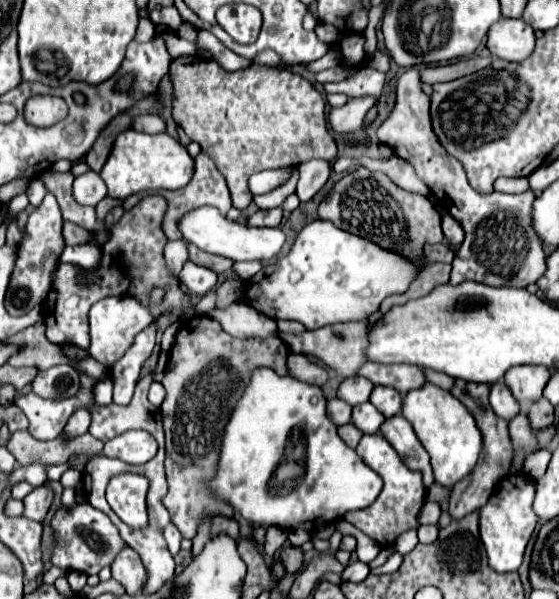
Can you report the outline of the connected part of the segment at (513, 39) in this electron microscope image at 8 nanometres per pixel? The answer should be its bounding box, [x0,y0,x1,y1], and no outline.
[488,20,536,62]

